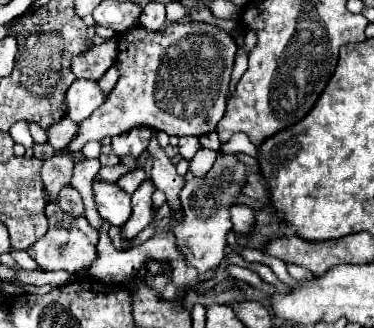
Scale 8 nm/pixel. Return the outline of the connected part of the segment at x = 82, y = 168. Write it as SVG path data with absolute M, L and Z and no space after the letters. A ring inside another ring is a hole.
M97 158L84 159L74 163L74 171L72 171L72 187L80 191L82 195L82 203L84 203L84 215L90 219L92 227L100 227L102 217L96 211L96 203L94 203L94 191L92 188L93 178L97 175L101 167Z

